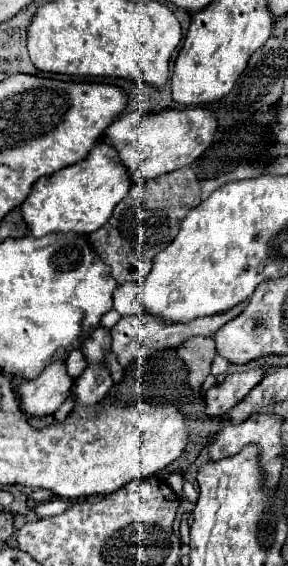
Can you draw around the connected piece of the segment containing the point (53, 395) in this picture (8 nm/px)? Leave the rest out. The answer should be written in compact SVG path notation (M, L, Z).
M54 362L40 374L40 378L32 382L22 382L16 388L16 394L20 398L20 412L30 418L46 418L54 416L54 412L62 406L62 402L68 398L72 388L72 378L66 372L66 364Z

